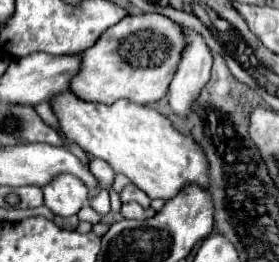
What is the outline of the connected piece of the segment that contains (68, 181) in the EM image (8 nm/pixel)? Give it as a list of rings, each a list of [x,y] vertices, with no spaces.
[[[61,174],[43,186],[45,206],[59,216],[73,216],[87,202],[87,186],[73,174]]]

